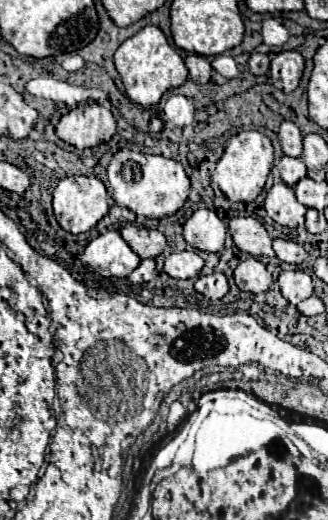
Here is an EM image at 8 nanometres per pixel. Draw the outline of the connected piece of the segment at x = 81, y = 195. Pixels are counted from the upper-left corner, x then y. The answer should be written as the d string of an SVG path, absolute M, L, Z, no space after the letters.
M70 176L54 190L52 208L62 230L82 234L94 228L108 214L108 192L94 176Z

